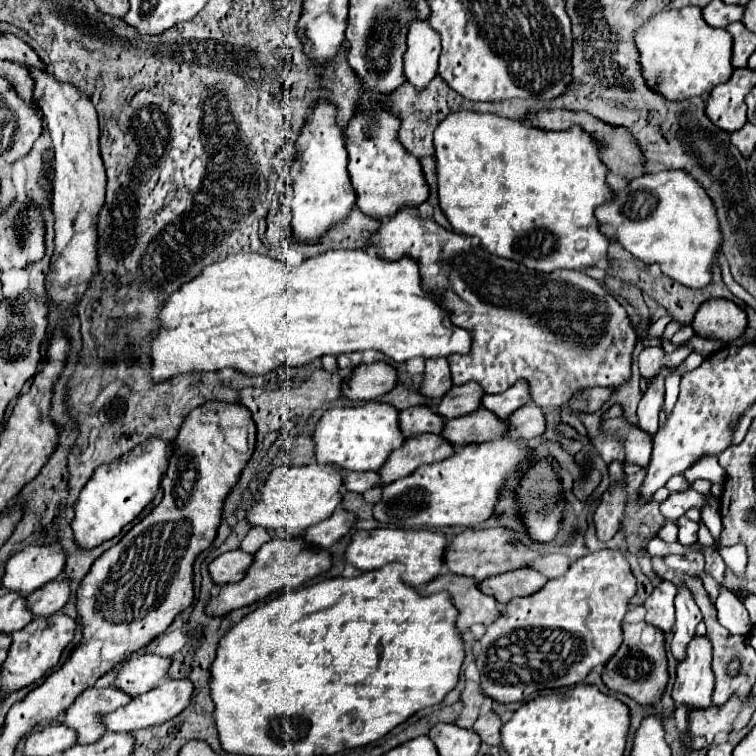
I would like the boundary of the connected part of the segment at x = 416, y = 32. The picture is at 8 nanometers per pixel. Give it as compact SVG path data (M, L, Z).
M413 18L409 22L407 52L405 52L405 76L413 86L425 88L437 74L441 52L441 34L433 30L429 20Z

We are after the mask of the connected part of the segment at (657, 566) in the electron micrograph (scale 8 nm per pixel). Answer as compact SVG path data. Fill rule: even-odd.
M653 558L653 570L663 578L663 580L673 580L673 578L677 578L677 574L683 574L683 572L675 572L675 570L671 570L671 568L667 568L663 562L661 562L661 558Z

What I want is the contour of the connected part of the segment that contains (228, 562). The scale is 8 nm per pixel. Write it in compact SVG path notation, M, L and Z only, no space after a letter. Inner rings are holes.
M239 548L215 558L209 564L209 572L211 572L211 578L223 586L223 584L239 582L245 576L245 572L251 568L251 564L253 564L253 554L243 552Z

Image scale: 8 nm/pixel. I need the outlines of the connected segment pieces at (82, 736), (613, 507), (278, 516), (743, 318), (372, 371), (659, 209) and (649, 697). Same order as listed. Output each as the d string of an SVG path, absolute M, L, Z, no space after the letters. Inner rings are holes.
M117 686L87 688L63 714L63 724L79 732L79 744L93 744L105 734L105 714L129 704L131 698Z
M611 462L607 466L607 474L611 478L611 484L603 492L593 516L597 538L601 542L611 540L621 530L621 524L627 518L627 474L623 472L623 462Z
M307 464L307 466L281 466L259 486L253 508L247 512L247 520L253 526L269 530L285 528L289 534L301 534L317 522L323 522L343 500L343 474L333 464Z
M717 298L705 302L701 310L697 310L691 326L703 338L729 344L747 332L747 324L747 314L741 306L727 298Z
M387 362L361 364L343 384L343 394L353 400L375 400L397 386L397 370Z
M663 170L655 174L643 174L641 178L629 182L625 190L615 192L615 200L599 206L595 214L601 224L615 226L617 240L627 252L631 252L633 256L641 258L647 264L659 262L661 270L673 280L689 288L705 288L713 280L711 266L717 260L717 254L723 244L721 224L713 200L705 192L705 188L695 178L689 176L689 172L685 174L685 170Z
M647 622L623 624L623 644L617 654L607 662L603 670L603 682L611 690L623 692L639 704L657 704L669 682L665 632Z

